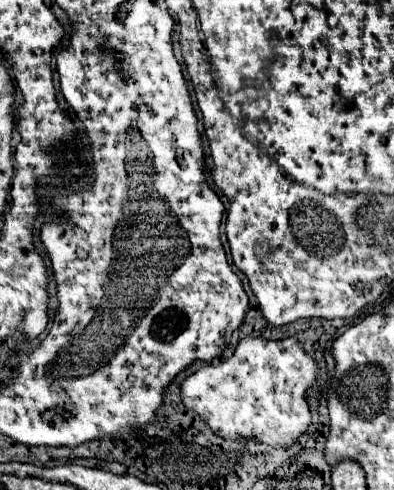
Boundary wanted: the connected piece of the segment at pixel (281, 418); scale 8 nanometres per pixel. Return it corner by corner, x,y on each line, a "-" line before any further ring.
246,337
222,365
204,365
186,377
182,401
202,415
220,437
254,437
274,447
290,447
310,425
306,391
314,385
316,377
318,365
296,337
282,341

